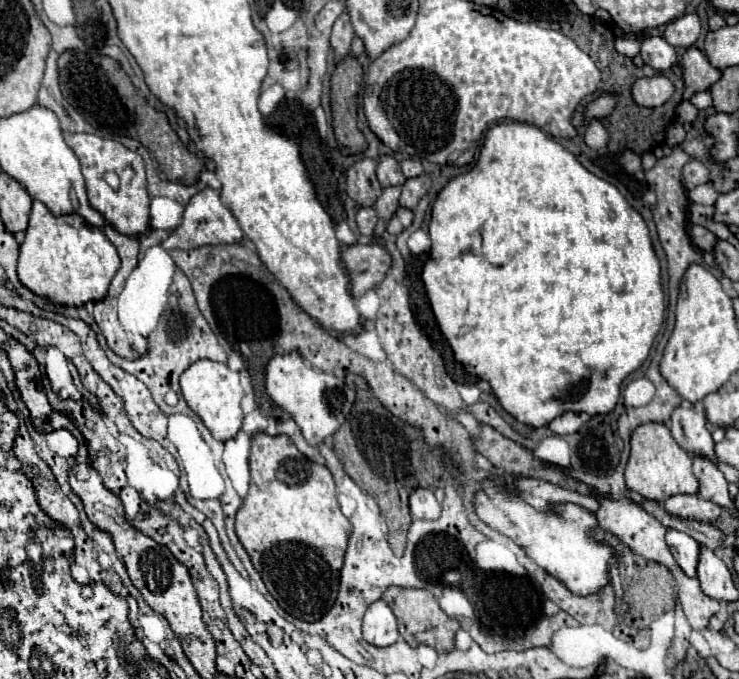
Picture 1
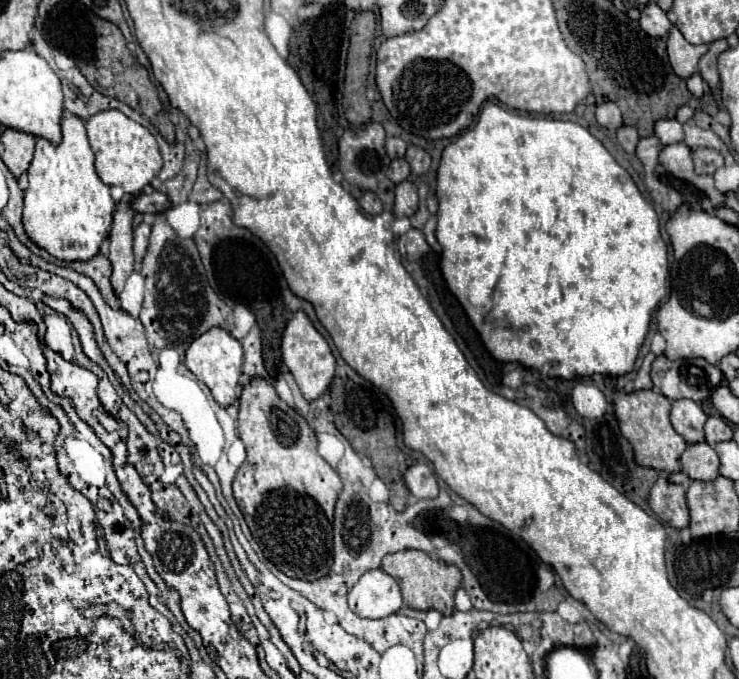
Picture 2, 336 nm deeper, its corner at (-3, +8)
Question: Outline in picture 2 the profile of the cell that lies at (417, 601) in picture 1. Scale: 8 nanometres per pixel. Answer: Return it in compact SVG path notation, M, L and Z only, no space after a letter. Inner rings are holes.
M399 550L393 554L387 554L383 558L381 568L391 574L393 578L399 578L399 588L403 592L403 600L409 608L415 610L439 610L443 614L451 614L455 610L453 596L455 590L461 586L461 572L453 564L445 564L441 560L433 560L429 554L421 550Z

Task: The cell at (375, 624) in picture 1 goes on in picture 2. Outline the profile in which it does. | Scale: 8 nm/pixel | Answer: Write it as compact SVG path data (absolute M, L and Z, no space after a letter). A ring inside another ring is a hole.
M381 568L365 572L349 592L349 608L363 618L385 618L403 606L399 584Z

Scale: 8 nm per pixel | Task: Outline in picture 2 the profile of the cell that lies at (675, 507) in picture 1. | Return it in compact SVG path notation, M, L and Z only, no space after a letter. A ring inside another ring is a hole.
M707 442L687 444L685 452L681 454L683 472L689 474L691 480L713 480L719 476L719 458L713 446Z

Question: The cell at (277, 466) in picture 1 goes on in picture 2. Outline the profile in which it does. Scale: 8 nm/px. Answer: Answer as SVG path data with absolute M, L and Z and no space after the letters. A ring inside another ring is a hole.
M251 378L239 396L239 438L245 442L247 458L233 480L233 496L251 528L253 538L261 544L263 554L281 572L293 578L317 580L323 578L333 564L333 510L343 488L339 474L319 456L315 432L307 420L287 406L265 378Z

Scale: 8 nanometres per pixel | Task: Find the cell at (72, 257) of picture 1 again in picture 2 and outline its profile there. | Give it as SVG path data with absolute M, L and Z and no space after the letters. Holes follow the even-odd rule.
M65 116L61 120L61 134L63 134L63 138L59 144L51 144L47 138L37 138L35 156L33 156L31 166L27 170L29 186L25 190L23 224L25 224L27 236L37 246L41 246L49 254L57 256L59 260L65 260L65 262L89 260L99 252L103 238L111 232L115 202L111 198L109 186L101 182L101 178L95 170L95 156L93 156L93 150L89 146L85 122L79 116Z

